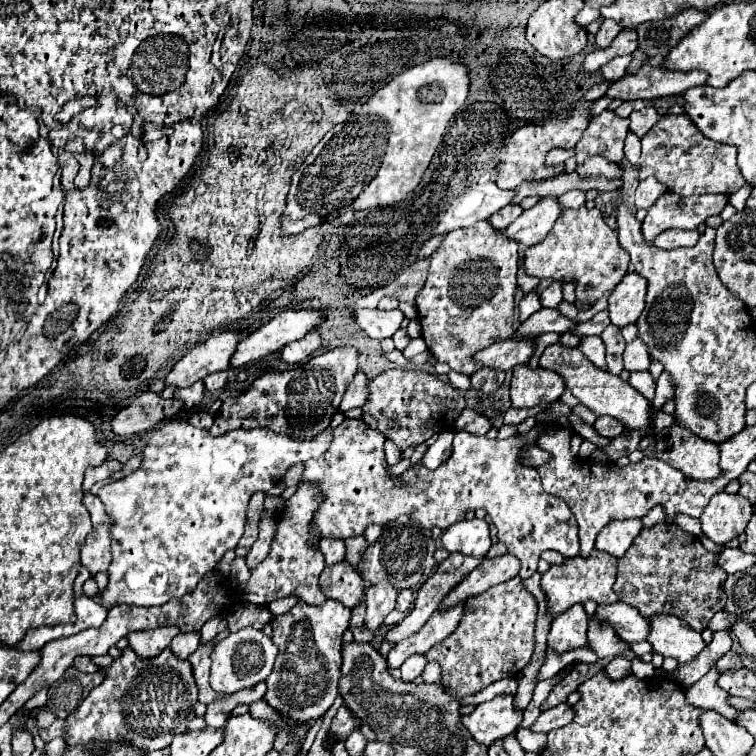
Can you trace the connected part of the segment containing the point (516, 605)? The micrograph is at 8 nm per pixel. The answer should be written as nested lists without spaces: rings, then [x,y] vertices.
[[[513,577],[469,599],[459,627],[439,645],[431,647],[425,657],[439,661],[443,683],[451,697],[475,695],[493,681],[517,677],[531,663],[535,651],[535,615],[537,601],[523,587],[521,579]]]

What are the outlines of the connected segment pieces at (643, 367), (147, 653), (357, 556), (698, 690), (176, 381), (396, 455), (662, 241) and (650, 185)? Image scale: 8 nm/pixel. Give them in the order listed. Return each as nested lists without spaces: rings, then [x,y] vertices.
[[[635,337],[633,341],[627,343],[625,351],[623,351],[623,367],[627,371],[647,371],[651,365],[651,359],[649,359],[649,351],[647,351],[647,345]]]
[[[161,627],[155,631],[135,631],[127,635],[129,647],[135,651],[139,659],[153,659],[157,657],[163,649],[169,647],[169,641],[179,635],[179,629],[173,627]]]
[[[357,535],[357,537],[349,537],[345,539],[345,547],[347,547],[347,553],[345,553],[345,559],[349,559],[349,563],[353,567],[357,567],[357,561],[361,561],[365,549],[367,549],[367,541],[365,541],[365,535]]]
[[[713,665],[705,677],[701,677],[695,685],[687,687],[687,697],[689,697],[691,705],[697,705],[701,709],[713,709],[719,715],[723,715],[725,719],[735,721],[739,711],[729,705],[727,693],[717,685],[717,677],[719,677],[719,671]]]
[[[235,331],[215,333],[205,343],[191,349],[165,377],[165,385],[173,387],[189,387],[195,381],[205,379],[211,373],[229,369],[229,357],[233,349],[241,341],[241,335]]]
[[[386,440],[384,444],[386,461],[389,465],[394,465],[402,460],[402,452],[397,449],[391,440]]]
[[[671,229],[663,231],[653,245],[659,249],[677,249],[677,247],[693,247],[699,239],[699,231],[685,231],[685,229]]]
[[[647,177],[639,183],[635,191],[635,205],[637,209],[649,209],[659,195],[663,195],[667,189],[663,183],[659,183],[655,177]]]

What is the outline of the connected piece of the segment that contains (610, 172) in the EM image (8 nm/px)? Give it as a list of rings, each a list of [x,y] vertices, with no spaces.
[[[589,157],[581,165],[577,165],[577,173],[581,177],[589,175],[605,175],[605,177],[621,177],[623,171],[619,165],[609,163],[605,157]]]

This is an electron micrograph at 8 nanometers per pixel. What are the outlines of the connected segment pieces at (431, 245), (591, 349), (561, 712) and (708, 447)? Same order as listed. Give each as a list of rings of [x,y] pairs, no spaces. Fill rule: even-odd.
[[[436,235],[426,241],[421,249],[419,249],[417,259],[425,259],[425,257],[431,256],[438,249],[441,241],[443,241],[443,237],[445,237],[445,235]]]
[[[585,337],[579,345],[579,349],[587,355],[587,359],[595,365],[595,367],[601,367],[605,369],[605,345],[599,337]]]
[[[561,703],[549,711],[543,711],[531,729],[537,733],[549,733],[553,729],[565,727],[571,719],[573,719],[573,707],[567,703]]]
[[[673,421],[671,427],[655,435],[655,457],[685,473],[691,479],[713,479],[719,469],[719,447],[689,433]]]

